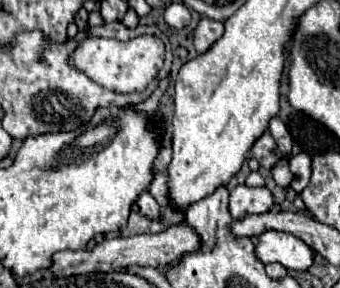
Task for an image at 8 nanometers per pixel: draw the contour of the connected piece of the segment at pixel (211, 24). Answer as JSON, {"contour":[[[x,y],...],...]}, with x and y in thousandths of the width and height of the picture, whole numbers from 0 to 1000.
{"contour":[[[618,63],[588,69],[588,83],[571,104],[571,160],[582,188],[606,188],[606,174],[618,174],[618,160],[629,160],[641,132],[653,132],[653,90],[659,83],[641,69],[618,69]]]}

